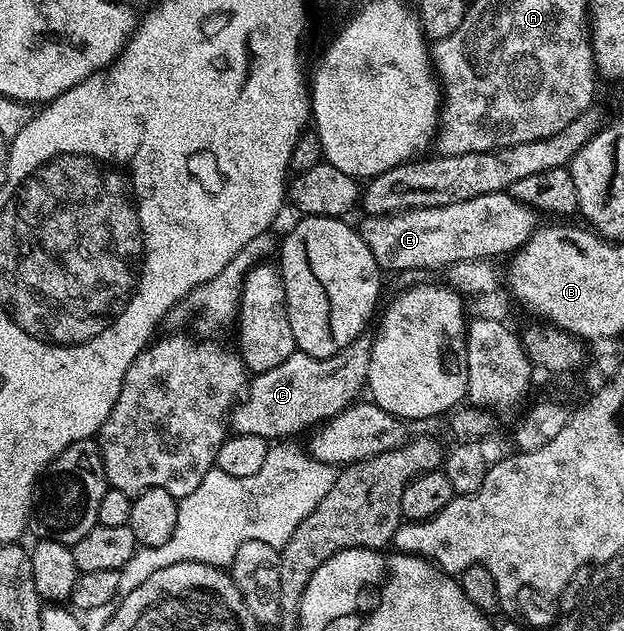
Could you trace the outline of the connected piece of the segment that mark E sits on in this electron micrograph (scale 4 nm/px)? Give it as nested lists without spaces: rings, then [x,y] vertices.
[[[509,191],[496,194],[480,194],[480,198],[468,198],[464,202],[456,202],[448,206],[435,208],[416,208],[412,211],[394,213],[391,216],[366,216],[360,231],[368,250],[372,250],[372,258],[376,258],[383,273],[390,272],[434,272],[445,270],[454,263],[470,259],[485,260],[487,258],[509,257],[524,247],[528,238],[540,227],[539,213],[526,204],[512,198]]]

